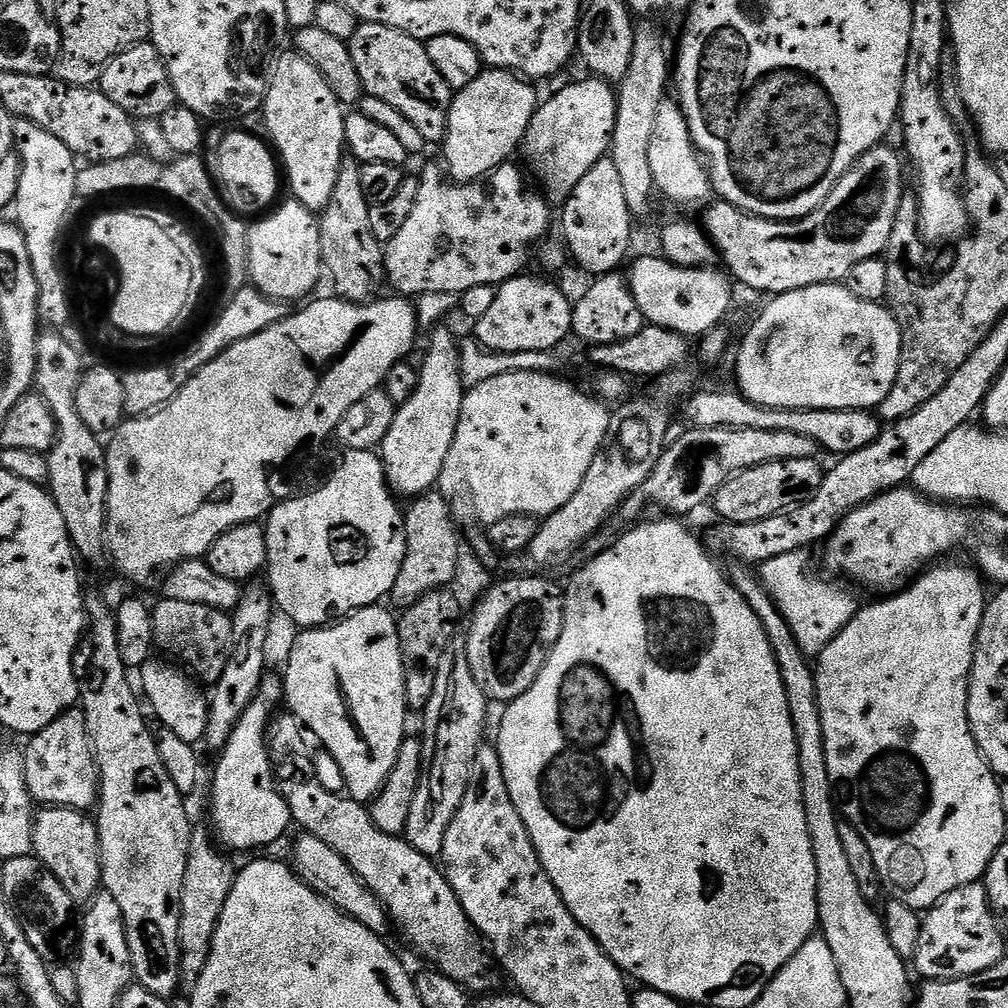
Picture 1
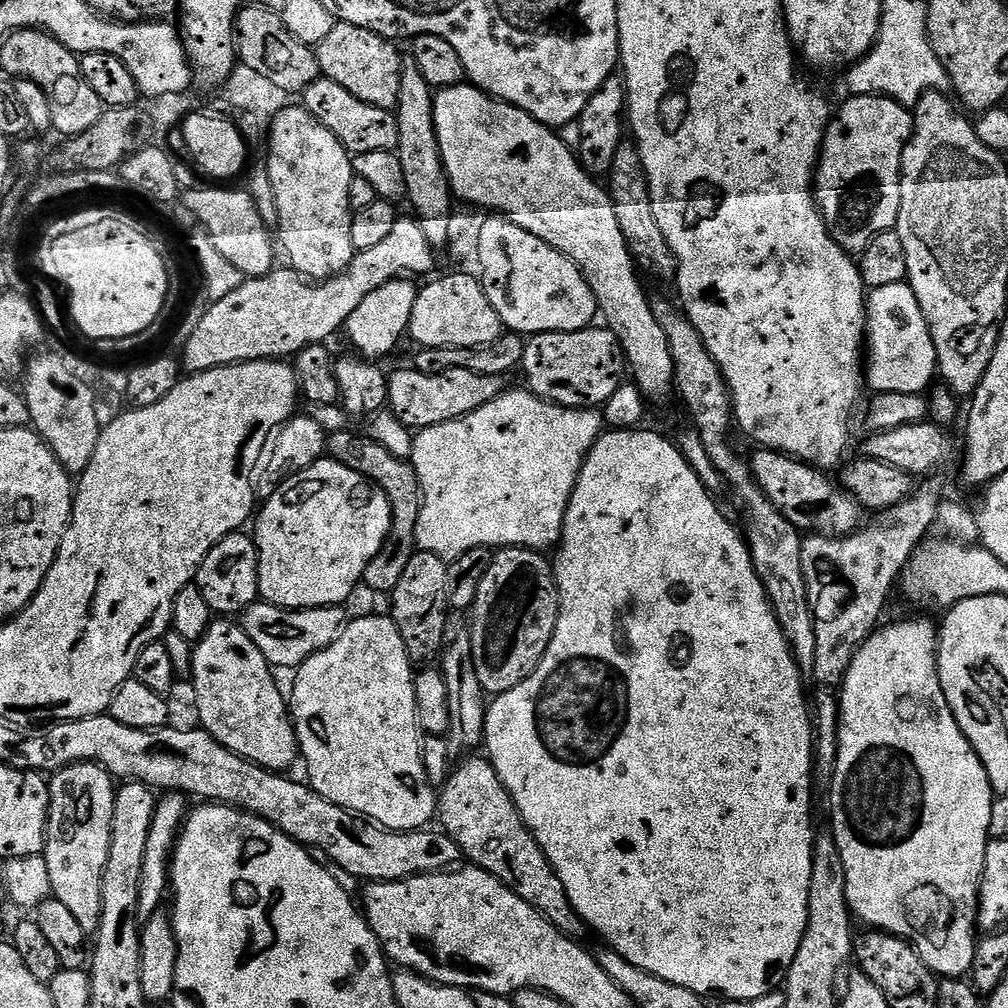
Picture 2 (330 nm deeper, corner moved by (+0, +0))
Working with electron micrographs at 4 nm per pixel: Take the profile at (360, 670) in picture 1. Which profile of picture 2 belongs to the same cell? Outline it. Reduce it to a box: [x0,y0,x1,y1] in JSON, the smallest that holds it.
[290,615,438,832]

